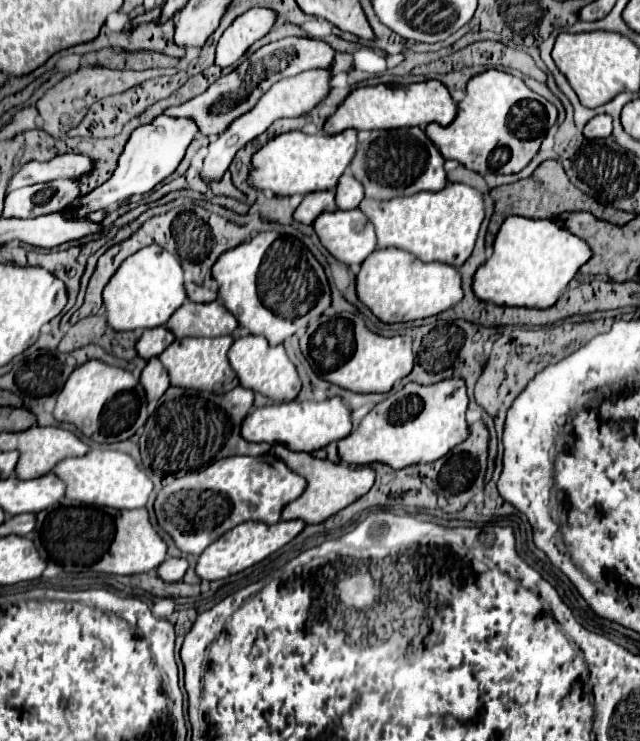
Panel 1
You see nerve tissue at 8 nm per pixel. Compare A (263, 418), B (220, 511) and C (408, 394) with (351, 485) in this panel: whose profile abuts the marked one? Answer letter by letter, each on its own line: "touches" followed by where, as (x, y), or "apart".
A: touches (295, 450)
B: touches (295, 473)
C: touches (354, 464)

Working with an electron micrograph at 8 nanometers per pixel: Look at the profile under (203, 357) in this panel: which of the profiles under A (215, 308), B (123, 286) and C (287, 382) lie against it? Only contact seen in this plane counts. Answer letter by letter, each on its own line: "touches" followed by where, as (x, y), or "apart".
A: touches (203, 337)
B: apart
C: touches (229, 363)

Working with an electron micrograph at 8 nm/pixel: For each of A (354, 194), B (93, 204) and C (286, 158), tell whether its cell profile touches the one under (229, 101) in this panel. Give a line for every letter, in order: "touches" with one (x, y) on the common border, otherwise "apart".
A: apart
B: touches (183, 116)
C: apart

